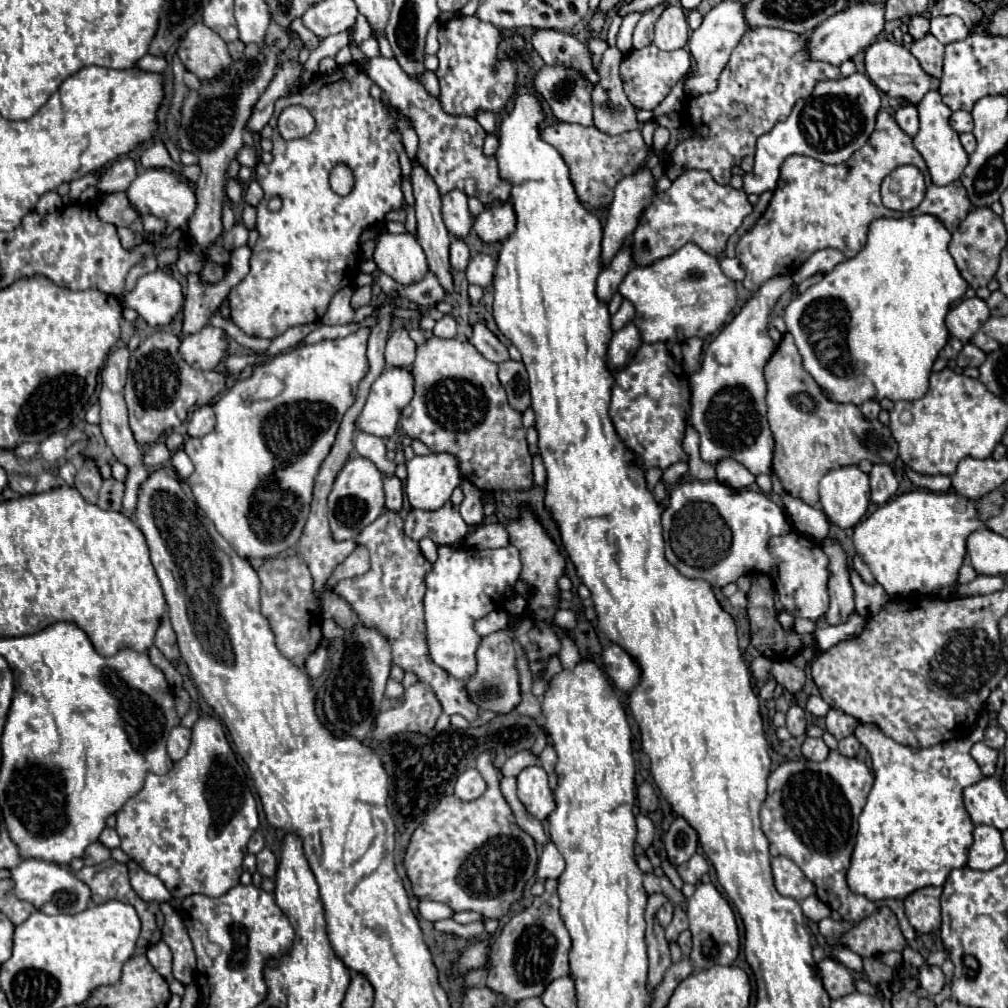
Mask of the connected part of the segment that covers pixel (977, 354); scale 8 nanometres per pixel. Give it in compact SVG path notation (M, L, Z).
M967 343L963 347L963 351L959 353L959 357L957 357L957 365L961 369L965 369L965 367L979 367L983 361L985 361L985 353L979 347L975 347L973 343Z

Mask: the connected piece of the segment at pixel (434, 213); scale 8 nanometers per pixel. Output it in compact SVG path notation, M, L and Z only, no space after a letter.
M413 159L411 161L413 169L411 169L411 183L413 183L413 195L415 195L415 213L417 213L417 241L427 257L427 265L429 269L433 269L433 273L437 273L443 289L449 293L453 289L453 281L451 281L451 269L449 269L449 245L451 245L451 237L449 231L441 219L441 195L437 191L437 185L433 181L433 177L425 171L425 167Z

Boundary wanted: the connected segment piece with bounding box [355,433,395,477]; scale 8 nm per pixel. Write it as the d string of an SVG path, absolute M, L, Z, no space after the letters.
M357 433L355 435L355 449L359 455L369 457L381 473L385 473L385 477L393 477L395 475L395 463L389 461L385 457L385 443L381 437L373 437L367 433Z

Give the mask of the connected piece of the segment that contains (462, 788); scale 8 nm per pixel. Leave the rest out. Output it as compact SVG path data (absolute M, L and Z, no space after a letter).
M467 769L465 773L461 773L461 777L457 777L455 797L459 797L461 801L475 801L477 797L483 795L483 789L485 789L485 781L479 775L479 771Z

